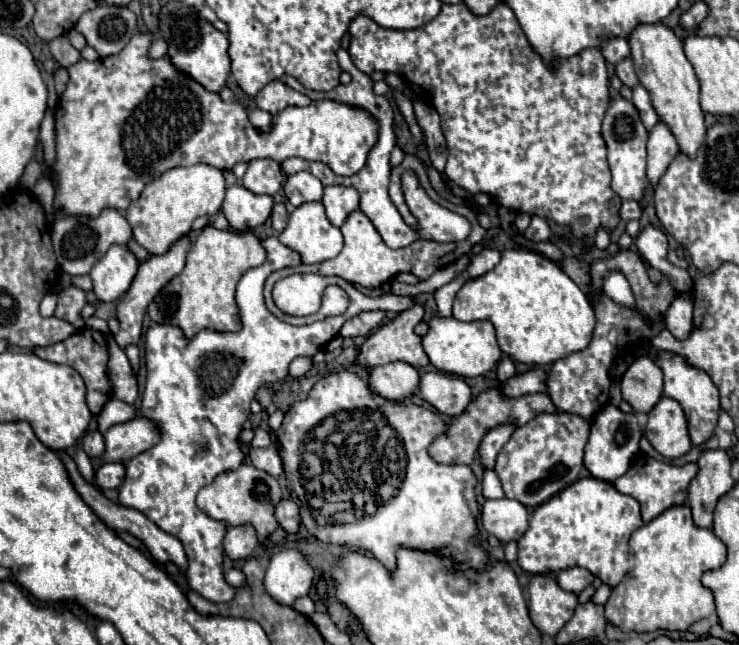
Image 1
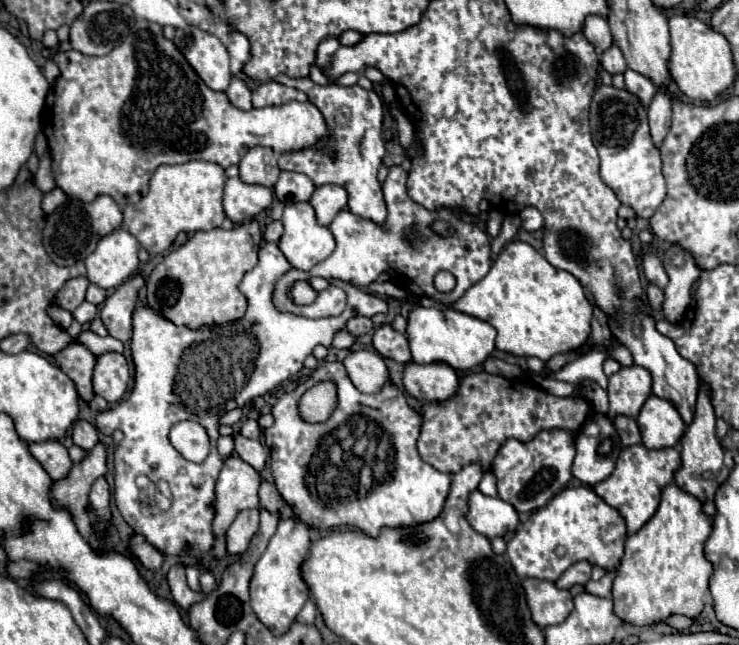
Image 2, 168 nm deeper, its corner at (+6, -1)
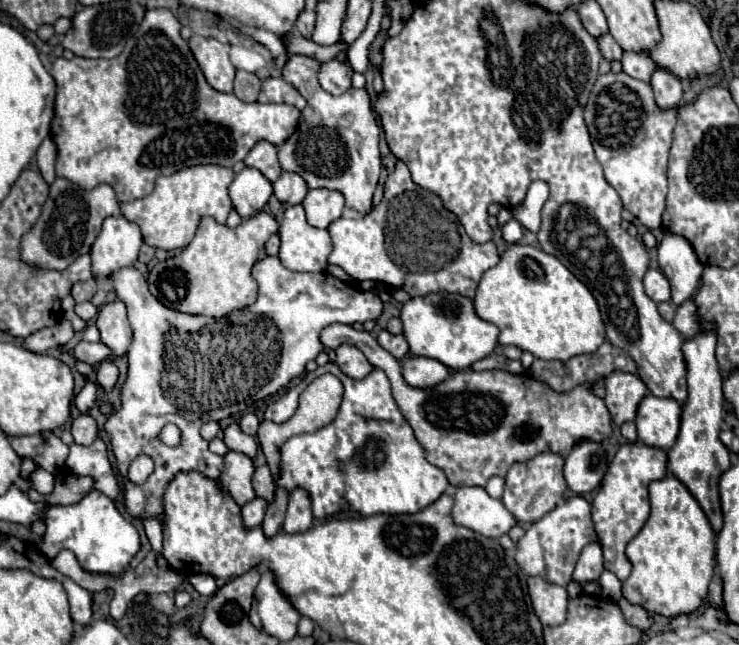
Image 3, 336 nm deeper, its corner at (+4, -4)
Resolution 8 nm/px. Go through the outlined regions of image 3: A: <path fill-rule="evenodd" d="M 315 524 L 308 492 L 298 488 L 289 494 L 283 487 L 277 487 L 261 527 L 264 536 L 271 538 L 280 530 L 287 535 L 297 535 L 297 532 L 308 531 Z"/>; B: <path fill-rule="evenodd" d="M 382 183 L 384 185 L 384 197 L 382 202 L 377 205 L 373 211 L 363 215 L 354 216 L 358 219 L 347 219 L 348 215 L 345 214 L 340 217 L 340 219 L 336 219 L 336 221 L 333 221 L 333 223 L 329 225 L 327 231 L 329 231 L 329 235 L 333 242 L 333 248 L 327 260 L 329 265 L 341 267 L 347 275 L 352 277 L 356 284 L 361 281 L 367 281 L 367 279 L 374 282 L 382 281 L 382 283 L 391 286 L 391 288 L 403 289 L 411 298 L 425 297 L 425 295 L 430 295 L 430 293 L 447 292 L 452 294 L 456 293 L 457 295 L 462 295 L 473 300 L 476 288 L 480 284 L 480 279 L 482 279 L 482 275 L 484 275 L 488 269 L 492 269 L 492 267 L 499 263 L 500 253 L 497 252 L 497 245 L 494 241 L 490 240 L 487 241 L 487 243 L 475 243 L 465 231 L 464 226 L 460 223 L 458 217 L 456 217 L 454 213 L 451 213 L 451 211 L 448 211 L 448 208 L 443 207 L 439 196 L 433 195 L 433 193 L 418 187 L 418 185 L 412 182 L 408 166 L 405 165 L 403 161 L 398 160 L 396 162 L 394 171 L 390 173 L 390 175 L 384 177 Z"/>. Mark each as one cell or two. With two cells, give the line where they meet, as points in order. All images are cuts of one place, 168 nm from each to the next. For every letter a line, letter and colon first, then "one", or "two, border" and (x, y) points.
A: two, border (289, 494), (285, 512), (281, 529)
B: one

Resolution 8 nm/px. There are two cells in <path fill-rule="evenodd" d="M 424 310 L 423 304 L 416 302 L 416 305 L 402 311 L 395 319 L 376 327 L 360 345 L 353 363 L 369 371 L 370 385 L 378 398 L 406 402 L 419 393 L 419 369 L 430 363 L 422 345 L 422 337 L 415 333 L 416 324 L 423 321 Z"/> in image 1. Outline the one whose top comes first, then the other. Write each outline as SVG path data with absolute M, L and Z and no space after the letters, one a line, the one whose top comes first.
M416 302L416 305L402 311L395 319L387 320L384 324L380 324L367 335L364 343L360 345L353 363L358 365L360 369L367 369L369 372L374 367L388 365L393 361L412 364L412 367L416 370L426 367L430 361L424 351L422 337L415 333L416 324L423 321L424 310L423 304Z
M393 361L370 369L370 385L380 399L406 402L419 393L421 373L412 364Z

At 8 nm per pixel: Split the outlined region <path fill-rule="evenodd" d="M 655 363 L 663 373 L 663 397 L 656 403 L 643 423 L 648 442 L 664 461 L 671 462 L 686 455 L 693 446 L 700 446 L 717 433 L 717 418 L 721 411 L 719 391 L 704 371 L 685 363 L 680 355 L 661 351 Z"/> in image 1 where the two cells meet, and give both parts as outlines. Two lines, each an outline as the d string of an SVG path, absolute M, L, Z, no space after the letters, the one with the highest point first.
M661 351L655 363L660 366L663 373L663 396L671 397L680 403L686 414L691 443L693 446L704 444L718 431L717 418L721 411L718 388L704 371L690 367L680 355Z
M663 396L645 419L648 419L648 423L643 423L645 437L664 461L671 462L693 448L686 414L676 400Z

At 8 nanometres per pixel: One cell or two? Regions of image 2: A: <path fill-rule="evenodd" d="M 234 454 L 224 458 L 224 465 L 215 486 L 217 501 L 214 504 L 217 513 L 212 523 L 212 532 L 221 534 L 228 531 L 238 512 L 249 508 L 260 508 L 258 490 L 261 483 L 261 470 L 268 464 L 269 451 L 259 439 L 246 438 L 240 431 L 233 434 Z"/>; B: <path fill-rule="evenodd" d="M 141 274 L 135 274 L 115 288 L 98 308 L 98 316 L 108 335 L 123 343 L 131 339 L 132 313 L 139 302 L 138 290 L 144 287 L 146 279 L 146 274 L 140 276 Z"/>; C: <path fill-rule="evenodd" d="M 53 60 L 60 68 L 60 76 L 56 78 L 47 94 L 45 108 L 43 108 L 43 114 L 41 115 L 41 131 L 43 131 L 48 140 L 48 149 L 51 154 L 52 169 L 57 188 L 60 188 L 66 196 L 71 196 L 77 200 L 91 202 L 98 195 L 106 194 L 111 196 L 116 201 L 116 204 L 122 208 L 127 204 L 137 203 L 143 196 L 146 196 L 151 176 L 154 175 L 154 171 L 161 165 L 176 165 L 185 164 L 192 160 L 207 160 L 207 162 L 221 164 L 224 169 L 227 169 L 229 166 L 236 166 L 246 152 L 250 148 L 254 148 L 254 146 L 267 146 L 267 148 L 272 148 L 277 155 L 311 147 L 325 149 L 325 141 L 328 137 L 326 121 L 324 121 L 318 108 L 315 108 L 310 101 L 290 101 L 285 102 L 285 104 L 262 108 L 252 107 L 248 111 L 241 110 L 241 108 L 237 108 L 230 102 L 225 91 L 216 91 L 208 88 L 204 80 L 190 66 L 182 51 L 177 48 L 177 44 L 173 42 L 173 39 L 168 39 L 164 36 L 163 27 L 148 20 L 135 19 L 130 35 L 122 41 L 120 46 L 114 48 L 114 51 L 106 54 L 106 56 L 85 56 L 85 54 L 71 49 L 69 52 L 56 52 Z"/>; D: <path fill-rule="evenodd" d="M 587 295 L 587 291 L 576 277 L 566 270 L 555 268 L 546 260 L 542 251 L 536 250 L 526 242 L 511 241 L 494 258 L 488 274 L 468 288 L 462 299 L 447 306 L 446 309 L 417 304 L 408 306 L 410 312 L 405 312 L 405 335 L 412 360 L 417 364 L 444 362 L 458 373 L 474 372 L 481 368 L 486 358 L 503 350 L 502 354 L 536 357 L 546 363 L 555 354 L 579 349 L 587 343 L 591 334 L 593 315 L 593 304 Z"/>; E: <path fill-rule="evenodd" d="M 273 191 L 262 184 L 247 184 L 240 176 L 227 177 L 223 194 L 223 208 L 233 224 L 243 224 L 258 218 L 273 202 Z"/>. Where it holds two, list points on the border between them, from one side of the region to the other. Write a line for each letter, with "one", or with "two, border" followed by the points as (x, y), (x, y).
A: two, border (234, 454), (247, 462), (258, 473)
B: one
C: one
D: two, border (449, 306), (485, 320), (495, 330), (494, 348), (496, 351)
E: one

